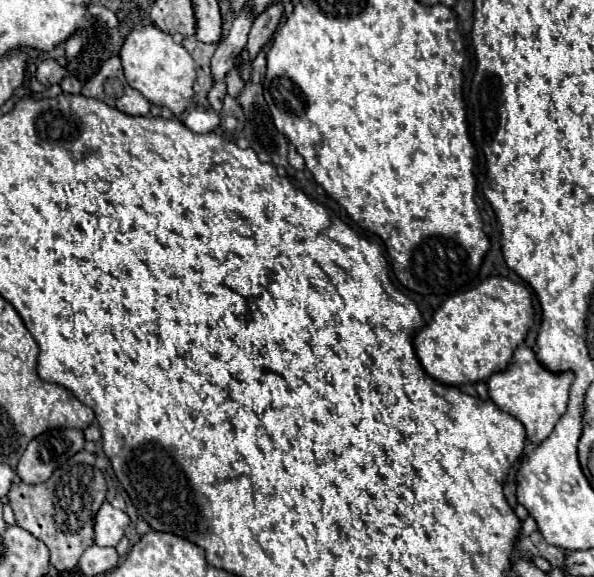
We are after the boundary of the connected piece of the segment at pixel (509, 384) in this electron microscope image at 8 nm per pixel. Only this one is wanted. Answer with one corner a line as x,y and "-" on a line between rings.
519,346
515,350
515,356
509,364
507,370
497,372
489,378
489,396
491,400
507,414
513,418
521,420
527,438
531,444
541,444
555,428
559,418
567,412
567,402
569,402
569,390
575,380
575,374
571,370
567,372
551,372
547,370
535,356
535,352
527,346

